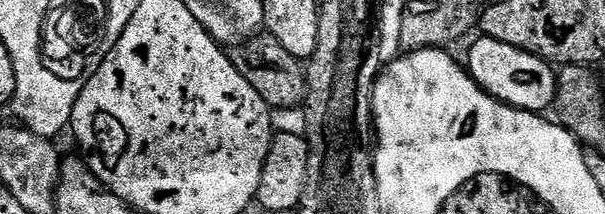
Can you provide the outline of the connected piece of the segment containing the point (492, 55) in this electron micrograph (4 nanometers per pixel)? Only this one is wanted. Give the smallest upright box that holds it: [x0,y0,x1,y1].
[467,38,557,113]

